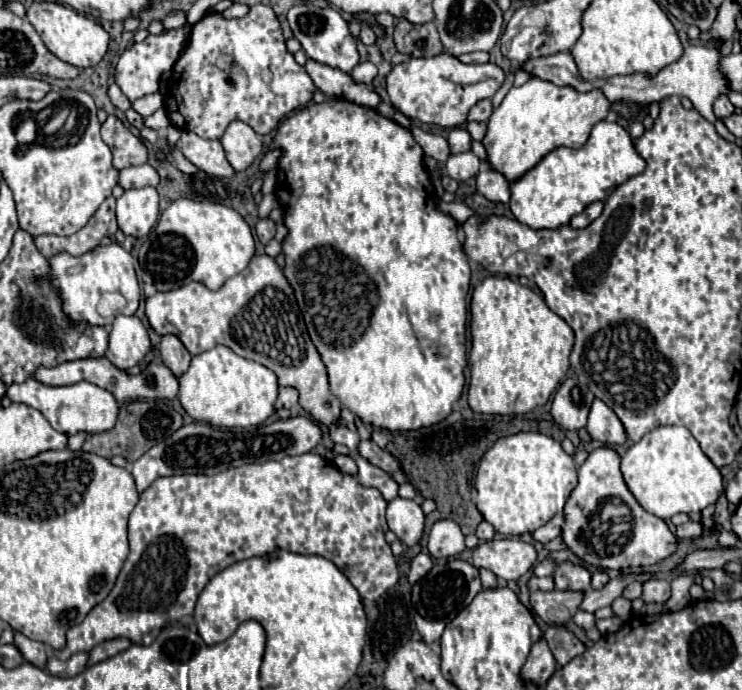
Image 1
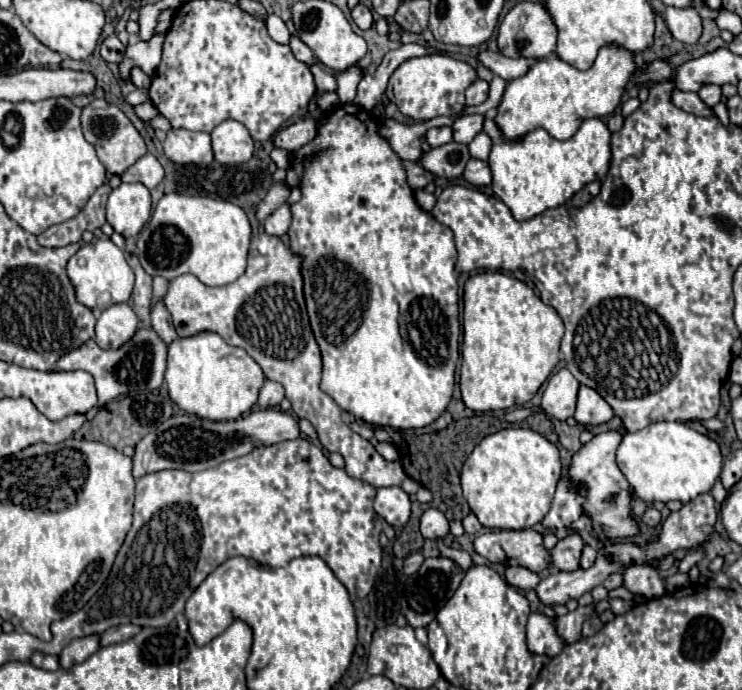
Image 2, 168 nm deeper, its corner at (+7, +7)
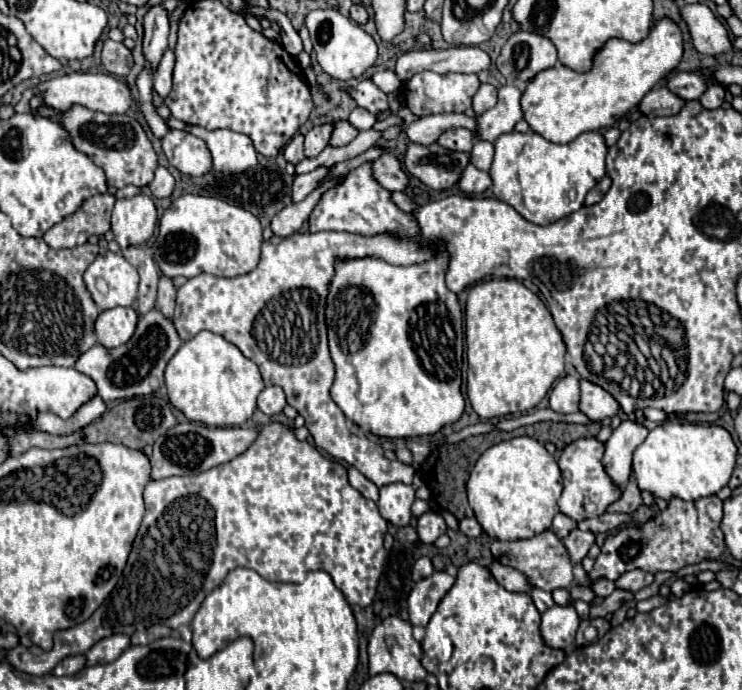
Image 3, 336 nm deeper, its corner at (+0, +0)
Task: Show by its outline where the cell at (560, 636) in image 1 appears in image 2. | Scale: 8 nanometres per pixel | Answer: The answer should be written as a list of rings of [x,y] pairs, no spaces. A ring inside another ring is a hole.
[[[578,606],[578,610],[568,612],[562,618],[554,618],[554,628],[558,636],[564,640],[564,644],[574,644],[582,638],[582,624],[586,616],[594,612],[594,606]]]

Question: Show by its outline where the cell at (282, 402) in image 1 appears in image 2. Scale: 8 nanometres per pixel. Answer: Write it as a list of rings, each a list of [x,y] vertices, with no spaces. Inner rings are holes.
[[[266,380],[262,390],[260,390],[260,398],[258,398],[258,406],[260,408],[270,408],[280,404],[280,400],[284,398],[284,386],[272,380]]]

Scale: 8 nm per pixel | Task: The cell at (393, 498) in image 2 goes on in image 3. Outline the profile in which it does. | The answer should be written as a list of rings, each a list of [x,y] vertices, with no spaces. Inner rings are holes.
[[[389,483],[379,489],[379,513],[397,527],[405,527],[411,519],[411,505],[415,501],[413,489],[405,483]]]

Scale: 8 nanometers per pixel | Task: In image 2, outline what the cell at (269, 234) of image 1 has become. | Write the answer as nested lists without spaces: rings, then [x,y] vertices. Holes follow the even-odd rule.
[[[274,184],[274,186],[268,190],[266,198],[256,206],[256,218],[258,218],[258,222],[264,222],[276,208],[280,208],[280,206],[286,202],[288,194],[290,194],[288,186],[284,186],[284,184]]]

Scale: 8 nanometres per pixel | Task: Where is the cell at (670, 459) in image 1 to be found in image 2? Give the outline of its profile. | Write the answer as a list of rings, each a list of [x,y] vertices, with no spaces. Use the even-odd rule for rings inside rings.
[[[656,422],[638,432],[626,432],[618,446],[616,462],[636,496],[650,506],[654,502],[680,500],[686,504],[696,500],[696,496],[712,490],[722,470],[718,444],[682,422]]]

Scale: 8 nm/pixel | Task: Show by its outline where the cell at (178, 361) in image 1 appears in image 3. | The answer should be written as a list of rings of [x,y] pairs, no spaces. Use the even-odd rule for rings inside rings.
[[[165,275],[159,277],[159,293],[157,293],[157,307],[163,315],[173,317],[173,309],[175,309],[175,295],[177,289],[173,287],[173,281],[167,279]]]

